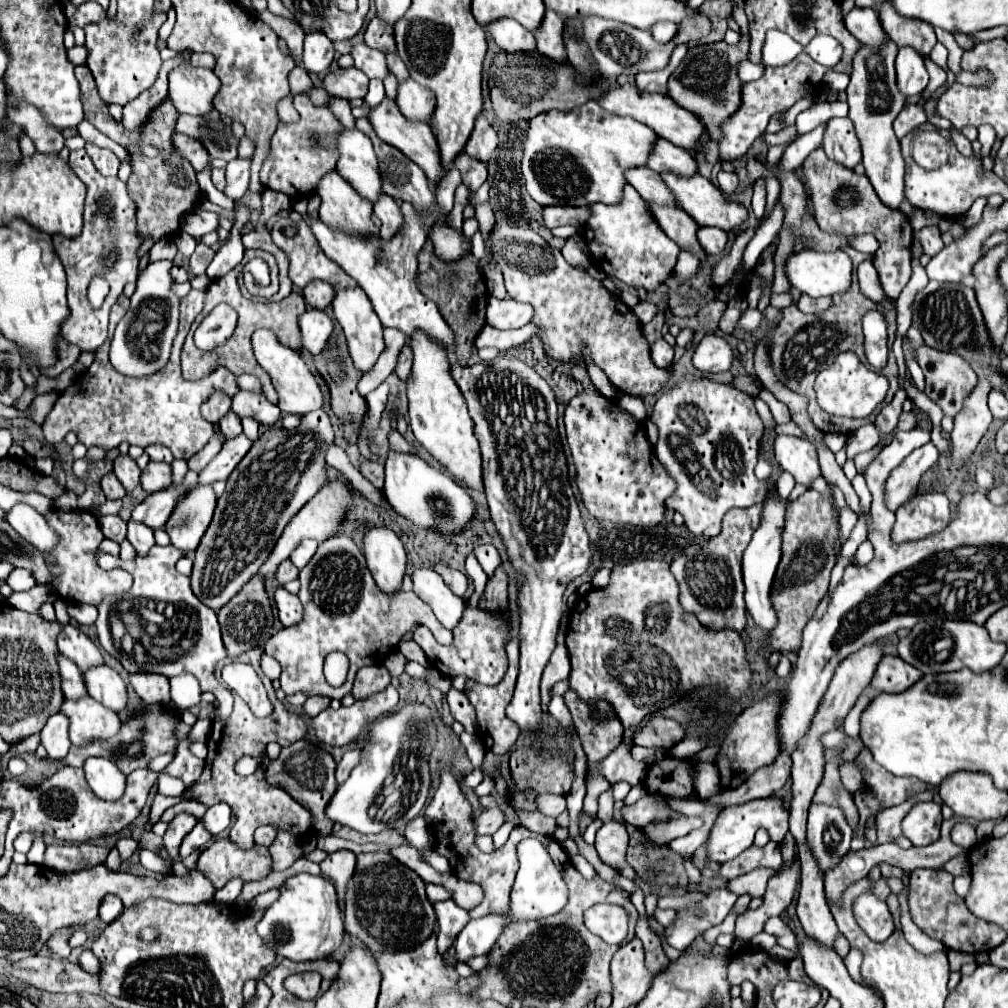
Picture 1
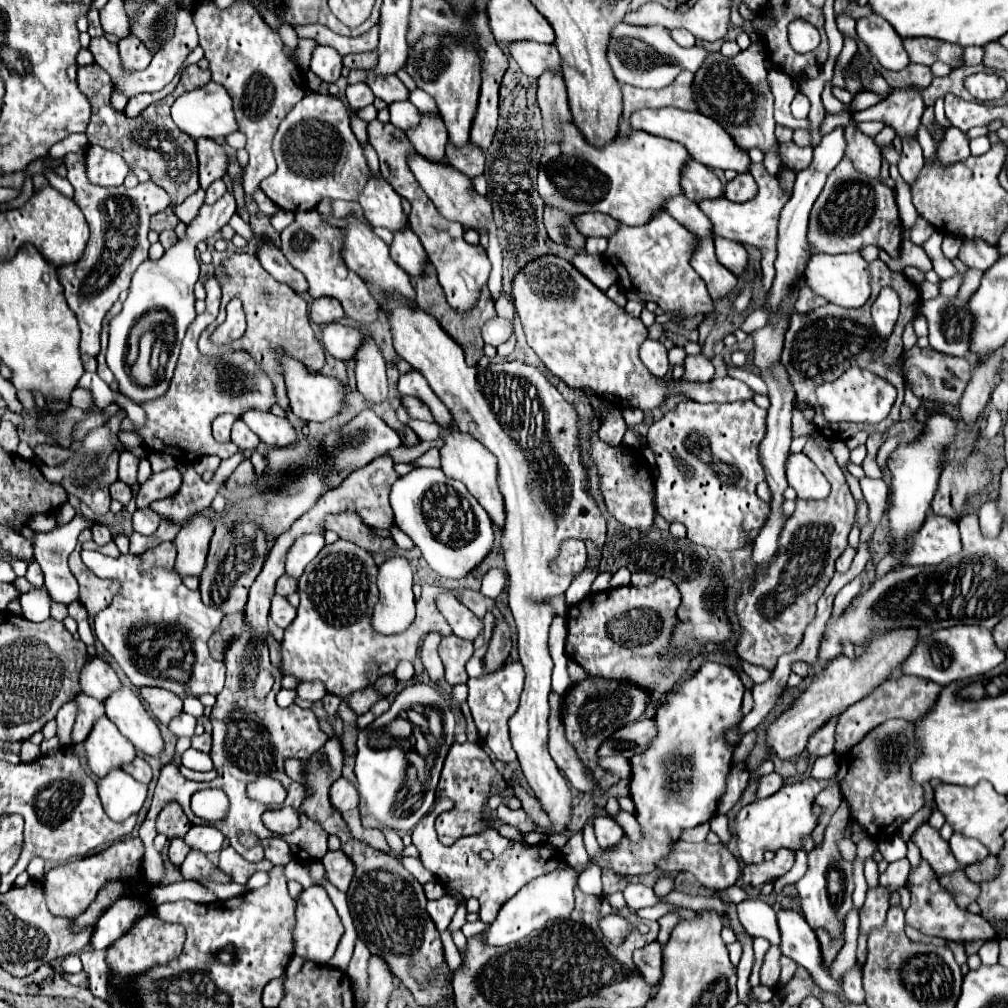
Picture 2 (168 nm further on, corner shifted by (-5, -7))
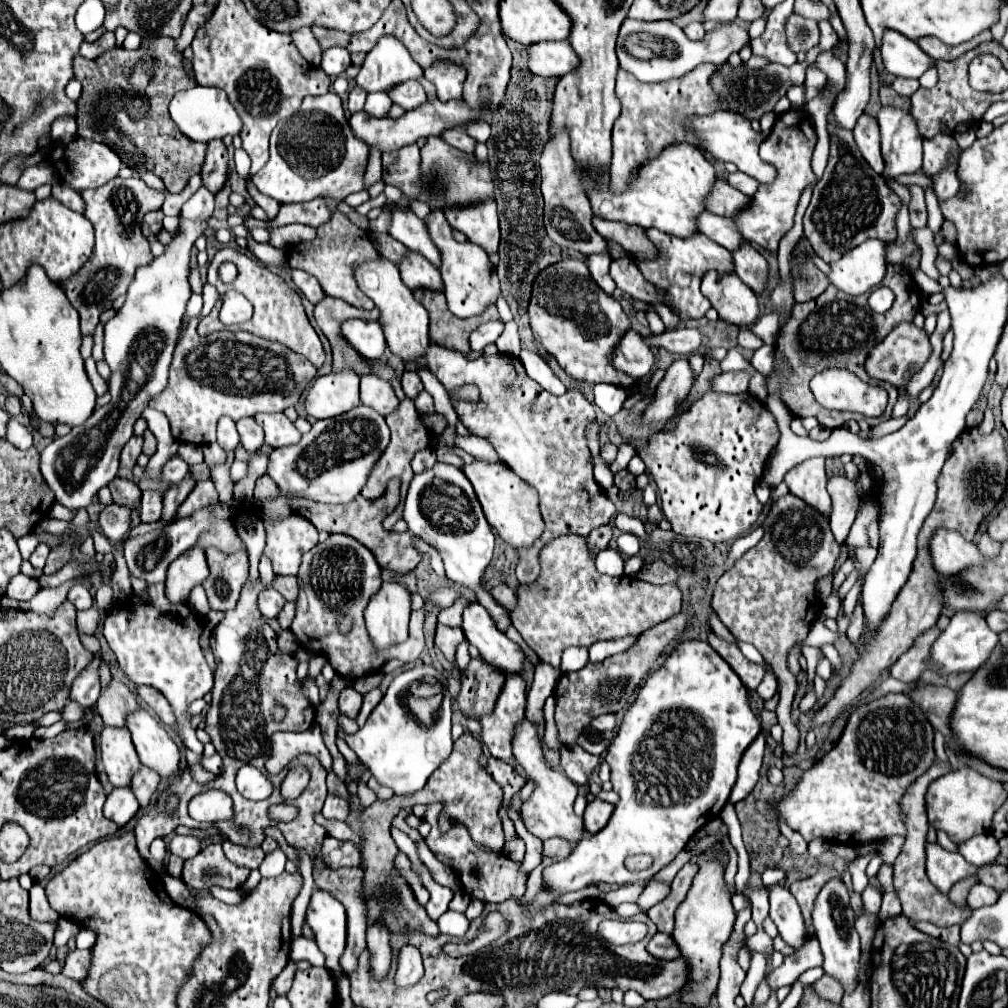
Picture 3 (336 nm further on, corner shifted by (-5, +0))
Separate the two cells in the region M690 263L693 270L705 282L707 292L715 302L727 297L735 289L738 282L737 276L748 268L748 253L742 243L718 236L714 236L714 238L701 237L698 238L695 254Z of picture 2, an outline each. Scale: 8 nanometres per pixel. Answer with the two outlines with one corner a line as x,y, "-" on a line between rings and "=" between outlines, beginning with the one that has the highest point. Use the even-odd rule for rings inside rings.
714,236
716,256
733,275
738,276
748,268
748,253
742,243
=
698,238
695,254
690,261
693,270
705,282
712,301
727,297
735,289
738,279
729,269
721,265
716,256
714,238

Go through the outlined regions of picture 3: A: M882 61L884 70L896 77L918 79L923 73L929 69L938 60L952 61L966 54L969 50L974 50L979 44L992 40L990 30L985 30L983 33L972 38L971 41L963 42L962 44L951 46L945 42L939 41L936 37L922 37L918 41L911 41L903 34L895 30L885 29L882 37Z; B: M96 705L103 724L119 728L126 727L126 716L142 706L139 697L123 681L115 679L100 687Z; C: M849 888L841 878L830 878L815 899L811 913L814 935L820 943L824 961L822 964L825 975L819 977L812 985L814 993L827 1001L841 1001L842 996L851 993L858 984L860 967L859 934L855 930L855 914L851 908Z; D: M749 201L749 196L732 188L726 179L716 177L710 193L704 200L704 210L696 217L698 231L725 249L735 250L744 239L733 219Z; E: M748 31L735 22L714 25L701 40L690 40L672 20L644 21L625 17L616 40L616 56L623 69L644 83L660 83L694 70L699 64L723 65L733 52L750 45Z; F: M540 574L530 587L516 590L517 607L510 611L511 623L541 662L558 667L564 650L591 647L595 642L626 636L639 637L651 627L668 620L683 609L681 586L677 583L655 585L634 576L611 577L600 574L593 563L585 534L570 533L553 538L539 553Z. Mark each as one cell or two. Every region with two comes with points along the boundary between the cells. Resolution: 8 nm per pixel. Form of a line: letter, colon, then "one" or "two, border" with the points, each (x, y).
A: two, border (916, 41), (915, 43), (935, 63)
B: one
C: two, border (826, 973), (839, 982), (845, 993)
D: two, border (704, 209), (706, 208), (712, 213), (732, 219)
E: one
F: one

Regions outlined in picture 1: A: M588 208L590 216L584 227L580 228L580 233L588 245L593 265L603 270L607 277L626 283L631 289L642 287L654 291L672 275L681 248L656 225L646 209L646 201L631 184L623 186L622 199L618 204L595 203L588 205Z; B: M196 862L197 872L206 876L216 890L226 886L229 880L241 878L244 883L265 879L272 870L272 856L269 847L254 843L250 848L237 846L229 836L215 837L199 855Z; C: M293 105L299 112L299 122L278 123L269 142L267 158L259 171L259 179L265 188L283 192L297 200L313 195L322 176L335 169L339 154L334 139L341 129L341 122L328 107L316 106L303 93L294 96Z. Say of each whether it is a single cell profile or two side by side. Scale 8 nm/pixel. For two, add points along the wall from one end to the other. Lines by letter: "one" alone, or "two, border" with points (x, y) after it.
A: one
B: one
C: one

